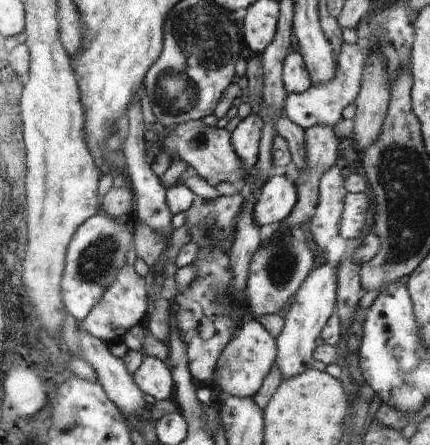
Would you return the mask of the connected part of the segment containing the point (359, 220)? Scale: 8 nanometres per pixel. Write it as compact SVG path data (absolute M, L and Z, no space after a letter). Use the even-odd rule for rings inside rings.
M347 192L345 195L345 203L343 203L343 213L339 222L339 235L349 241L349 239L357 239L363 233L367 215L369 215L369 205L365 201L364 193Z

